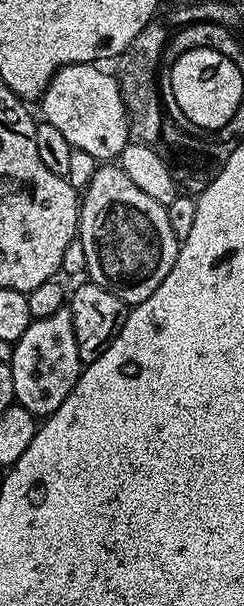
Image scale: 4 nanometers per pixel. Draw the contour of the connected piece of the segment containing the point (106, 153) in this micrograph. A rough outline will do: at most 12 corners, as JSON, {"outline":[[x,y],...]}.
{"outline":[[70,63],[41,96],[43,116],[98,161],[129,142],[119,80]]}

